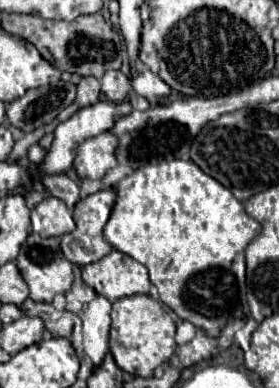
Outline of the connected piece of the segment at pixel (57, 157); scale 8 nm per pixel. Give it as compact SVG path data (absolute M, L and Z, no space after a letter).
M98 101L98 103L94 103L94 105L90 105L90 107L84 107L84 109L78 109L68 121L64 121L64 123L60 123L56 129L54 129L54 141L52 141L52 145L48 147L48 151L46 151L46 157L44 157L44 161L40 163L40 167L38 167L38 179L40 177L44 177L44 175L58 175L58 173L66 173L70 167L72 167L72 161L74 161L74 155L76 155L76 149L78 149L78 145L82 143L82 141L86 141L88 137L92 137L92 135L100 135L100 133L104 133L104 131L108 131L112 125L114 125L114 121L120 117L120 115L126 115L126 113L130 113L130 103L128 101L124 101L124 103L120 103L120 105L116 105L116 103L106 103L106 101Z

